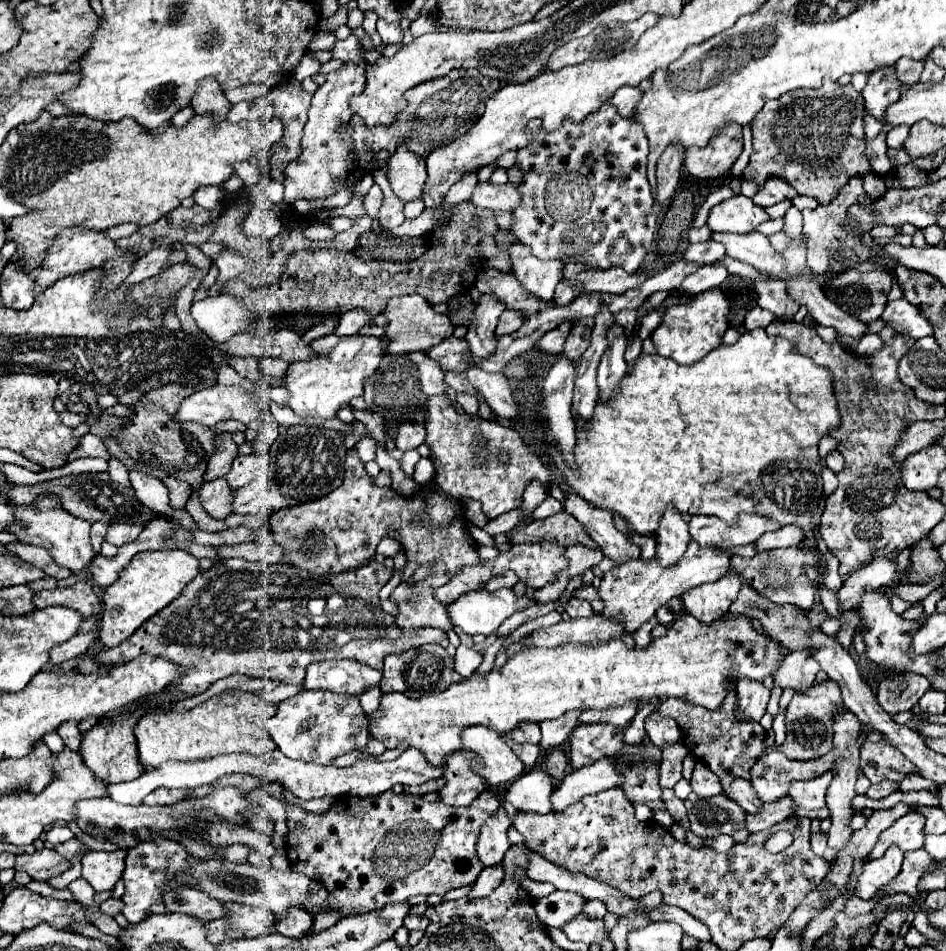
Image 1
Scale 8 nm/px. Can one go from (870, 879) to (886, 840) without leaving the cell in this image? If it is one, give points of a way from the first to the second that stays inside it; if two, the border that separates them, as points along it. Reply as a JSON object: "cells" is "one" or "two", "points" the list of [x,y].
{"cells":"two","points":[[868,859],[874,860],[877,858],[882,858],[883,854],[892,845],[897,845],[904,853]]}

